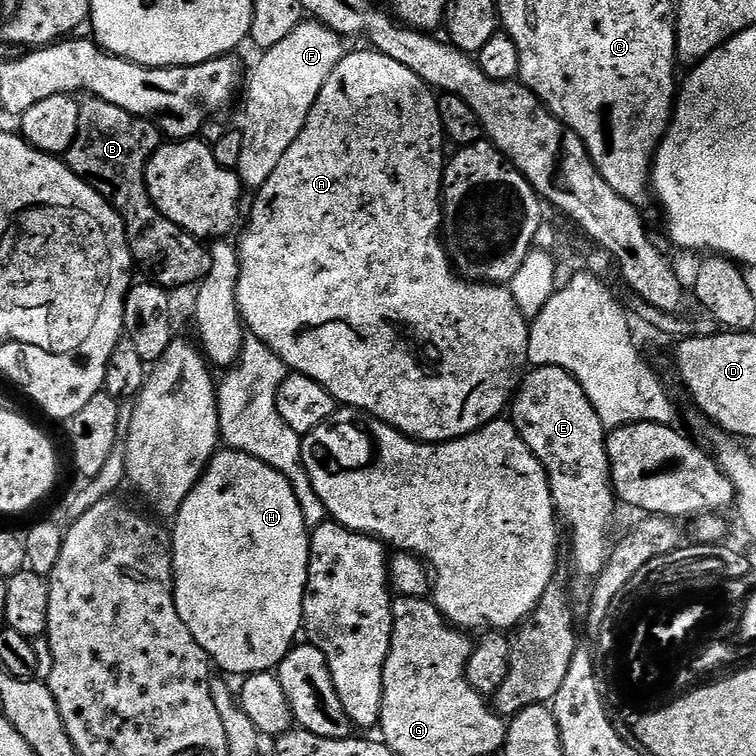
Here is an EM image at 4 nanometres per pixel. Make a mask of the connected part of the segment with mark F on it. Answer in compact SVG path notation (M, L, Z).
M308 18L290 30L278 46L261 55L264 57L257 62L246 82L248 101L244 104L242 158L235 169L245 189L259 190L266 178L278 170L278 162L282 162L286 150L294 146L294 138L302 134L302 126L306 126L306 118L314 102L318 102L326 78L334 74L334 66L338 66L346 55L344 44L334 30L315 18Z

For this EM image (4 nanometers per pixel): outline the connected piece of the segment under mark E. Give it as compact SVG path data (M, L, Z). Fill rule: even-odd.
M558 366L533 367L525 375L511 401L510 419L526 446L530 446L530 450L540 459L541 466L548 471L552 500L556 503L563 523L565 520L572 531L572 560L576 563L577 570L584 576L598 577L612 556L612 523L616 520L616 506L618 507L618 499L612 486L612 468L608 460L608 437L604 423L598 418L590 398L586 398L580 383Z

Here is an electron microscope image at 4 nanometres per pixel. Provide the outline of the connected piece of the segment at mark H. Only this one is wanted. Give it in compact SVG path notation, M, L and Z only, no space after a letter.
M231 450L217 451L208 464L203 476L194 486L194 490L184 499L180 513L174 517L171 525L172 533L172 578L176 586L176 605L182 622L186 622L186 630L194 634L194 642L206 650L213 665L220 668L229 677L247 678L256 672L271 672L279 669L286 654L297 643L304 622L304 590L308 586L308 559L310 558L310 529L306 518L302 516L302 506L296 497L294 486L278 470L266 466L258 458L242 452Z

